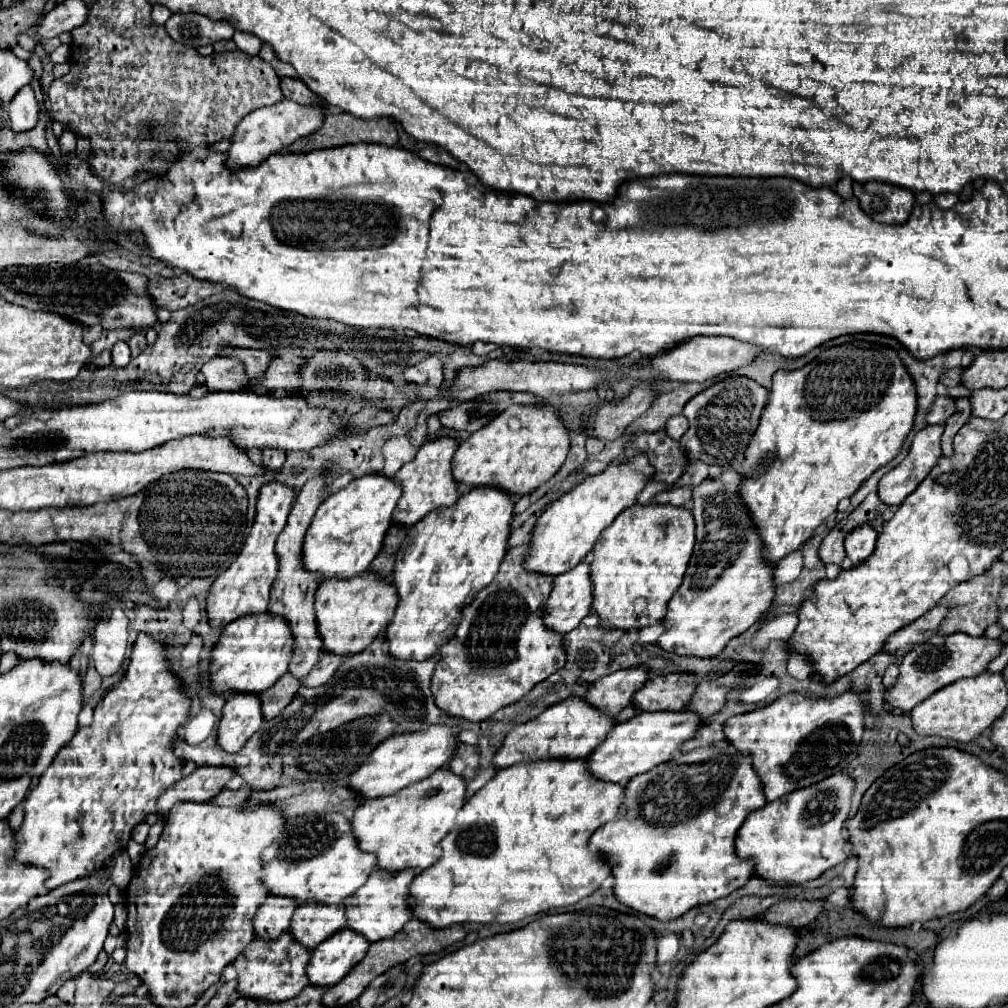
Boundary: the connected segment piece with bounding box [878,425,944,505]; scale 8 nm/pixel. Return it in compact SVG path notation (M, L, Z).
M926 425L916 433L908 457L880 479L878 497L886 505L900 505L932 471L936 461L942 457L942 433L944 425Z

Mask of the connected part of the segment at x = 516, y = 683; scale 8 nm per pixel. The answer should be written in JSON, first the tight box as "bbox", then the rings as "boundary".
{"bbox":[432,543,566,721],"boundary":[[[524,543],[512,547],[506,553],[502,561],[502,569],[498,571],[494,581],[486,589],[480,589],[476,599],[470,605],[466,605],[466,609],[462,611],[462,621],[456,629],[456,635],[438,649],[440,659],[432,673],[432,695],[436,699],[436,705],[448,715],[464,717],[468,721],[488,719],[500,707],[520,701],[534,685],[538,685],[552,673],[560,671],[566,663],[564,635],[548,629],[542,619],[544,603],[550,597],[554,577],[526,571],[524,561],[528,557],[528,551],[530,551],[530,543]]]}

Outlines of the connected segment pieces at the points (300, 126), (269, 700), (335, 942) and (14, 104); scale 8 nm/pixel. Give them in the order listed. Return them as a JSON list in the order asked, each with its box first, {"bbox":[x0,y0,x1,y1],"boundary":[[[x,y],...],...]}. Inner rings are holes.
[{"bbox":[228,99,326,167],"boundary":[[[282,99],[280,103],[272,107],[262,107],[250,117],[244,117],[242,123],[238,123],[238,129],[232,135],[232,147],[228,151],[228,165],[230,167],[256,167],[264,159],[268,159],[274,153],[280,153],[282,149],[290,147],[296,139],[314,133],[324,125],[326,113],[322,105],[298,105],[290,99]]]},{"bbox":[260,673,300,719],"boundary":[[[286,673],[278,683],[274,683],[270,689],[260,693],[262,697],[262,713],[264,719],[272,719],[284,711],[284,707],[296,697],[296,691],[300,689],[300,681]]]},{"bbox":[306,929,370,985],"boundary":[[[342,929],[322,941],[310,957],[310,967],[306,969],[310,983],[314,985],[336,985],[354,965],[358,965],[370,943],[362,933],[354,929]]]},{"bbox":[6,85,38,131],"boundary":[[[24,85],[14,99],[6,105],[8,109],[8,121],[14,131],[26,131],[32,129],[38,121],[38,103],[34,97],[34,91],[30,85]]]}]

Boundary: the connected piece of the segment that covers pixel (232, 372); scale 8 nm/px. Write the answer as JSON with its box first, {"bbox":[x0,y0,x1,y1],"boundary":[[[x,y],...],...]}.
{"bbox":[202,357,250,391],"boundary":[[[214,357],[204,363],[202,373],[206,377],[208,391],[240,391],[246,387],[246,381],[250,381],[242,363],[224,357]]]}

